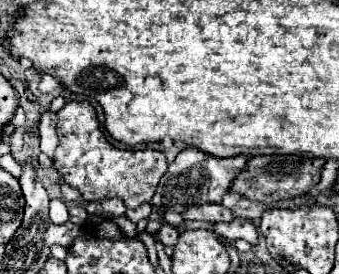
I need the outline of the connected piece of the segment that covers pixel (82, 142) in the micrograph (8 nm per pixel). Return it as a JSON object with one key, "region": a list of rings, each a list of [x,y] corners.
{"region":[[[66,102],[58,112],[56,132],[60,144],[54,152],[54,166],[62,172],[64,180],[78,188],[84,200],[100,198],[120,198],[130,210],[140,208],[144,202],[150,202],[160,178],[168,170],[166,156],[158,150],[122,150],[112,146],[100,130],[96,110],[90,102]]]}

